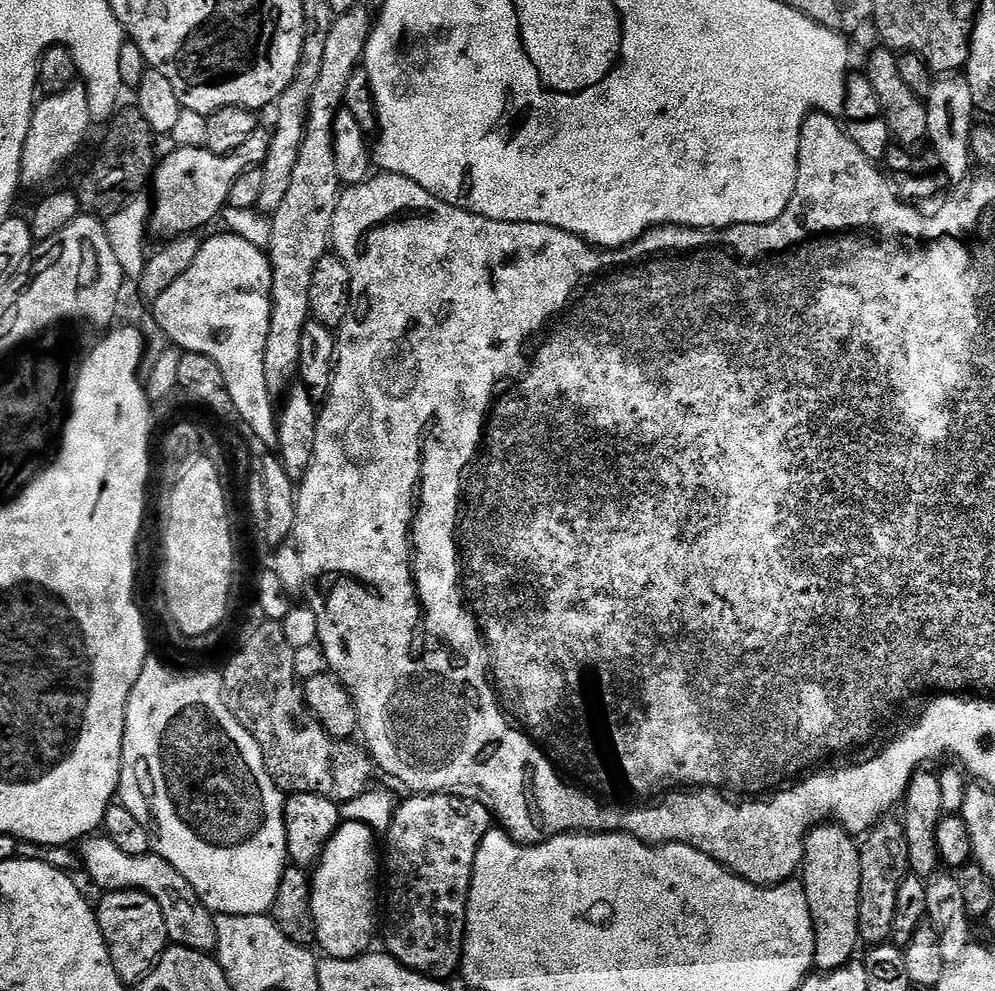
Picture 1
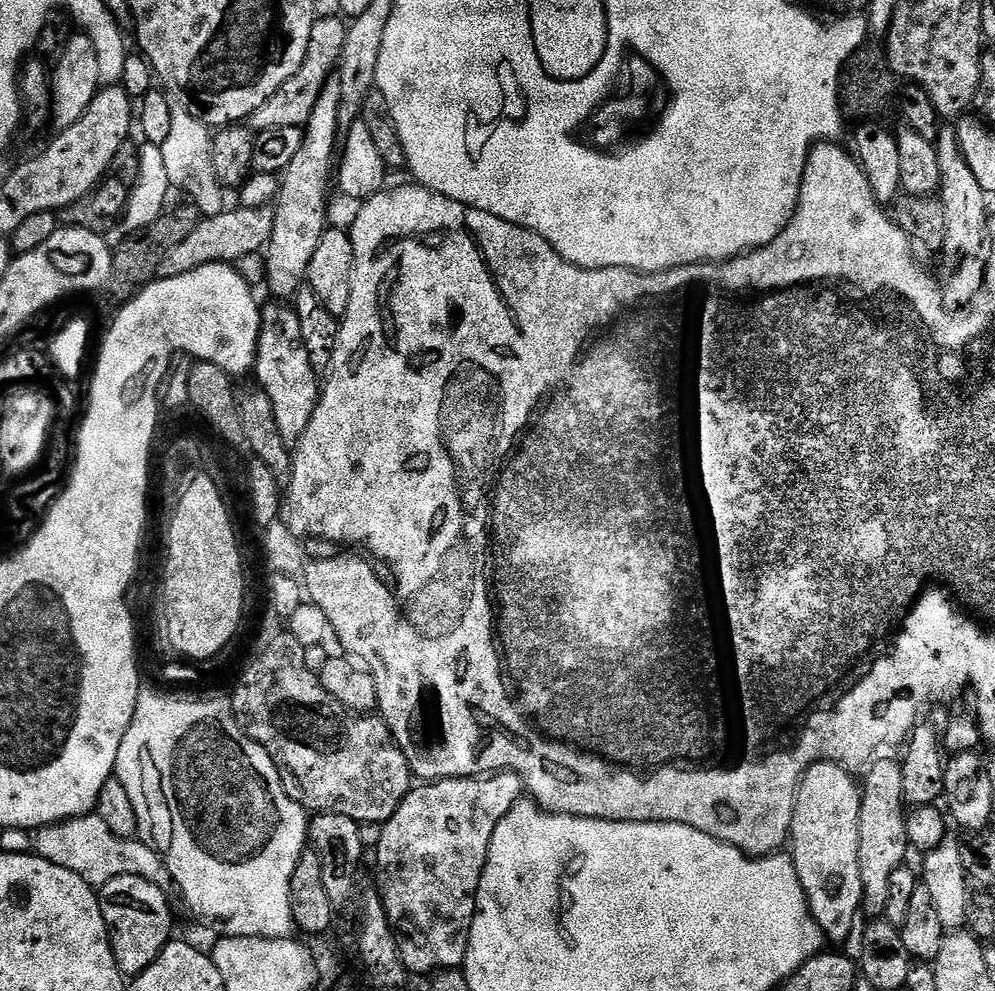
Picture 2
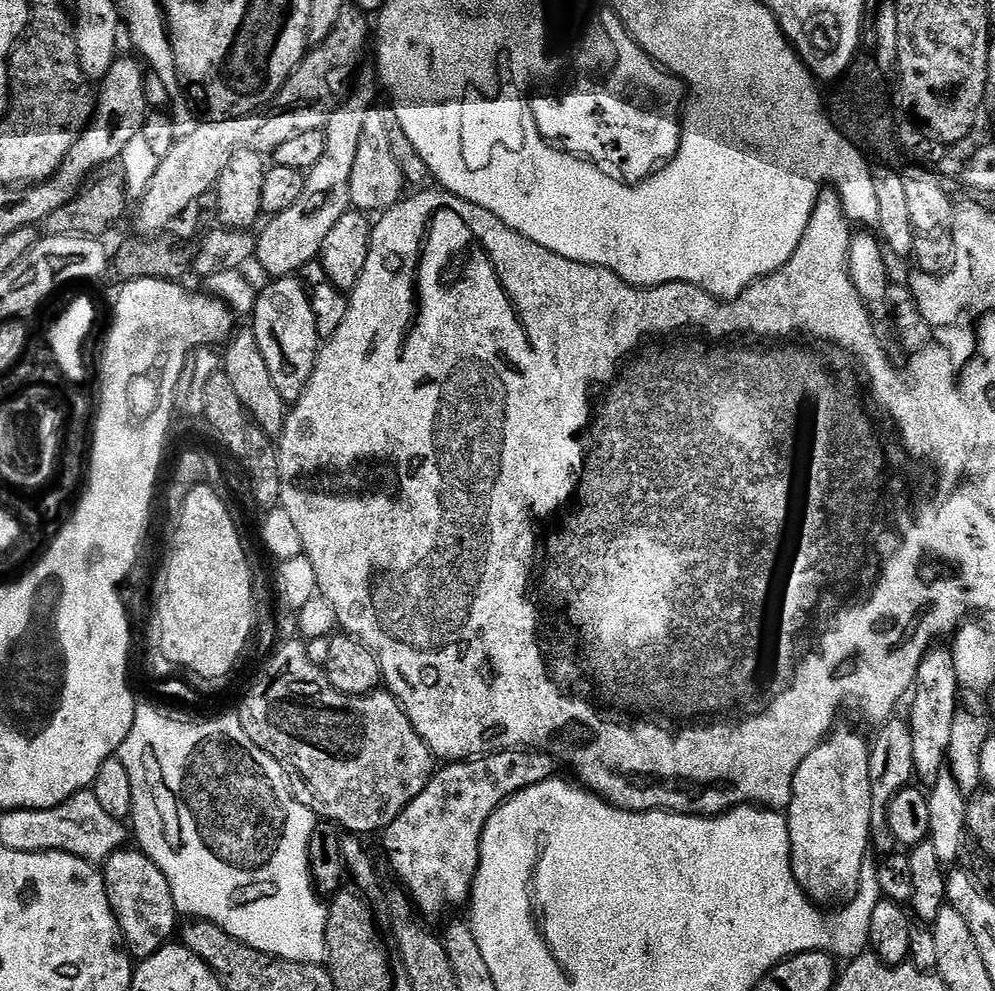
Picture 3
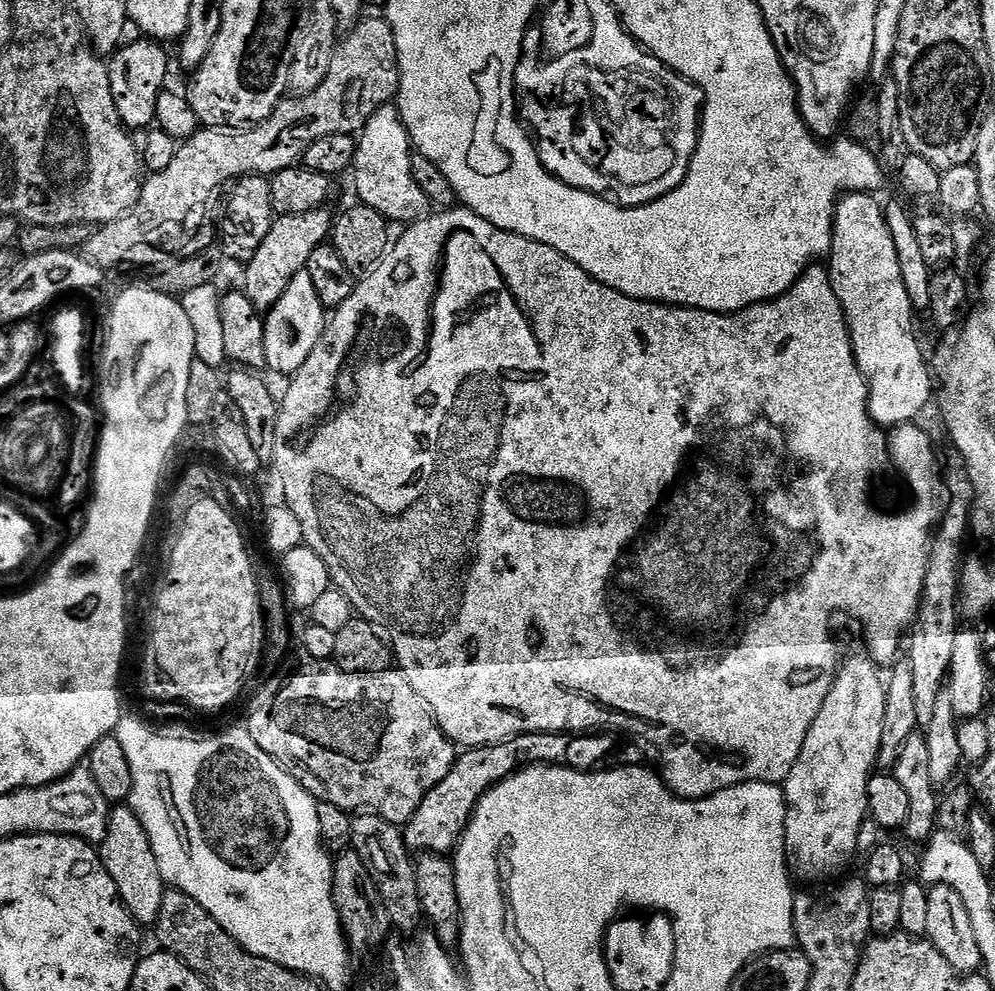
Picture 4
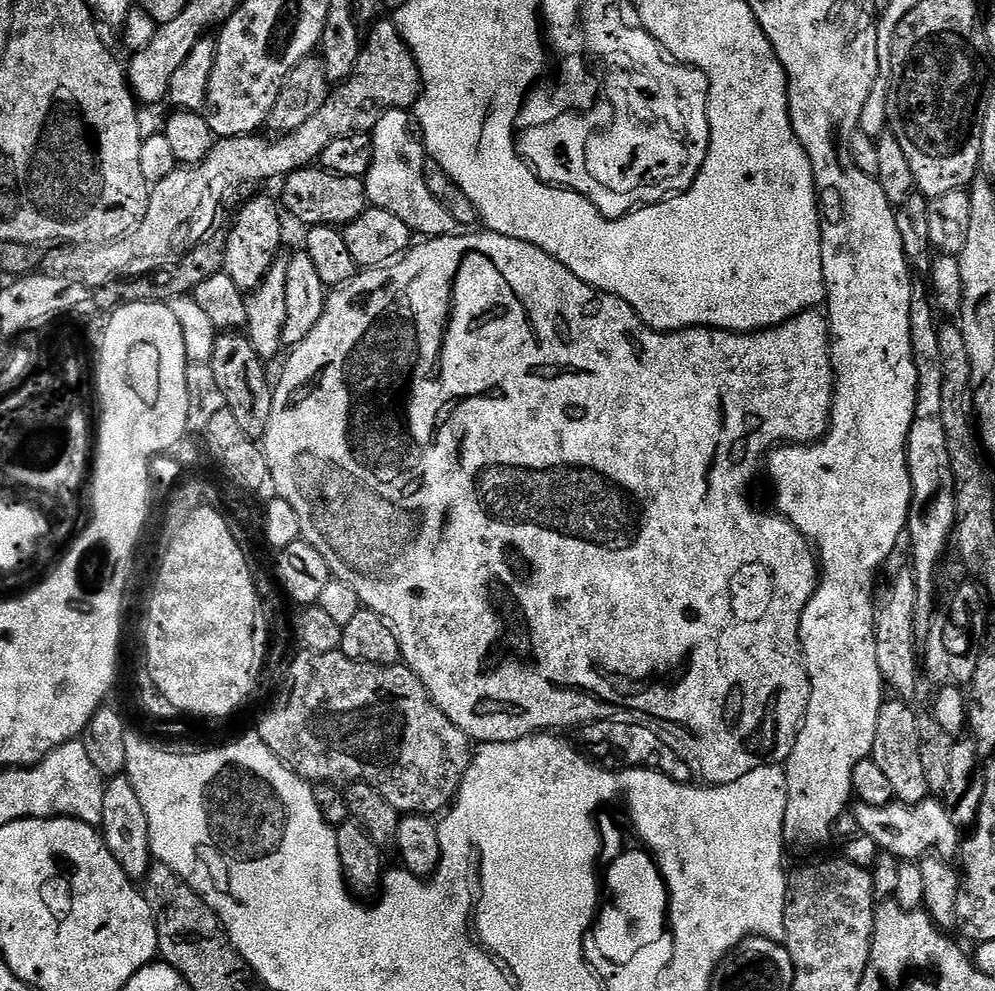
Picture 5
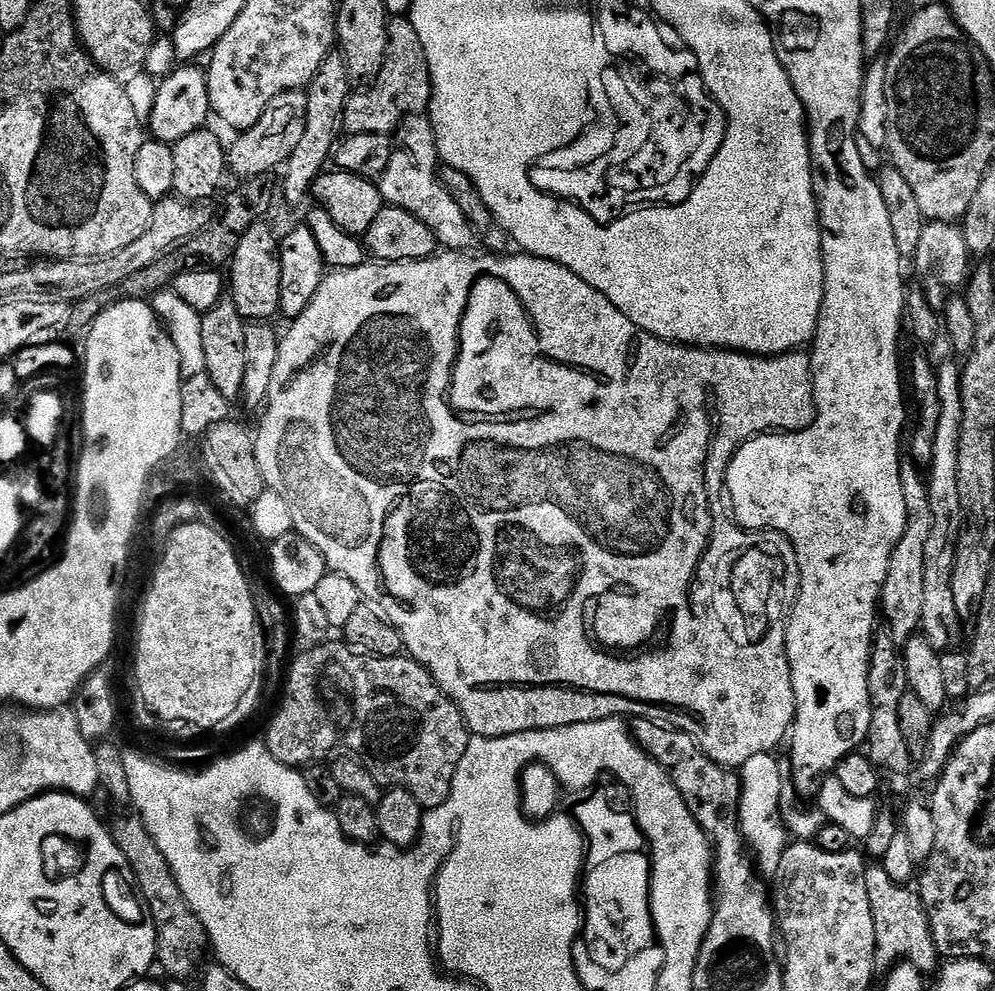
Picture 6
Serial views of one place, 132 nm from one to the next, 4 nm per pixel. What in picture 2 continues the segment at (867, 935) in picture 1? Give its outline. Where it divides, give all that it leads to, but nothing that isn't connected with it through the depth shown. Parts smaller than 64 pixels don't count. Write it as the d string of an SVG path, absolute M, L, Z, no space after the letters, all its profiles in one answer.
M882 760L873 763L874 768L869 772L864 784L861 783L861 796L859 806L859 832L858 832L858 864L862 874L862 884L864 892L863 911L867 912L870 918L881 917L888 907L888 900L891 896L889 886L893 870L901 867L905 863L907 843L907 821L906 808L903 803L902 776L900 764L895 761Z

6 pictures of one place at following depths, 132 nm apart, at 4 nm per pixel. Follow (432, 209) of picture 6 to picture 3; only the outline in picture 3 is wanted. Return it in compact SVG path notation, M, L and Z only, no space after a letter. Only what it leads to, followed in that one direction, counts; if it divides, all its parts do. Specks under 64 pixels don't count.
M374 110L366 114L366 122L362 125L362 139L358 141L358 155L354 158L354 170L350 173L352 208L368 214L383 214L400 203L405 195L404 172L396 161L395 150L392 149L392 132L388 129L388 120L380 110Z

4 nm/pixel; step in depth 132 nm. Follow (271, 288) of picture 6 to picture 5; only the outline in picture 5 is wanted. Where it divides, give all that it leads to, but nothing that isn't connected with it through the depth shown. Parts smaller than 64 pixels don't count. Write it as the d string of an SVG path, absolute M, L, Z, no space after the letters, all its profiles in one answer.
M256 196L237 214L232 229L226 234L223 272L234 281L234 286L238 286L246 294L254 291L264 281L272 263L274 263L277 256L281 255L283 245L281 215L281 205L275 199L272 201L268 196Z

